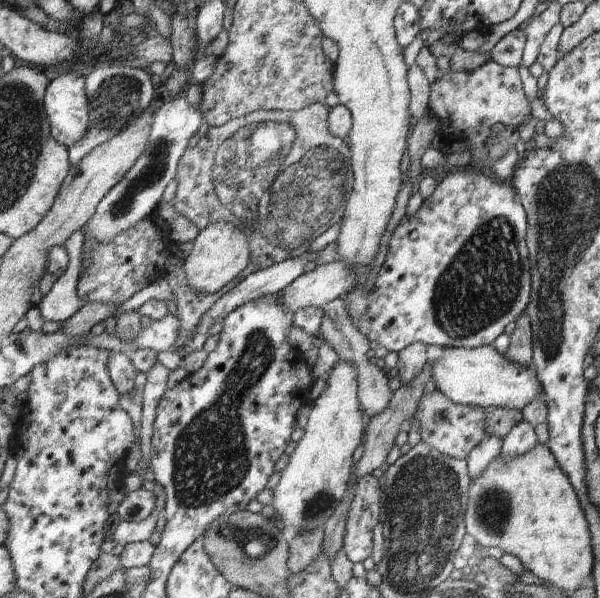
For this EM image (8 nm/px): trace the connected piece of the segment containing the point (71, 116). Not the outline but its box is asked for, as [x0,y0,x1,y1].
[44,72,88,148]

